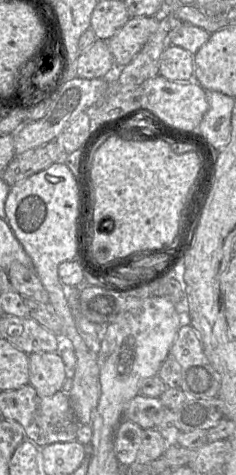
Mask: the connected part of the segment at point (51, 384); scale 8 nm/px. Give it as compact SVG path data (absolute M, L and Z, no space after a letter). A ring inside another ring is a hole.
M60 352L29 354L29 383L41 397L54 395L65 382L66 367Z

